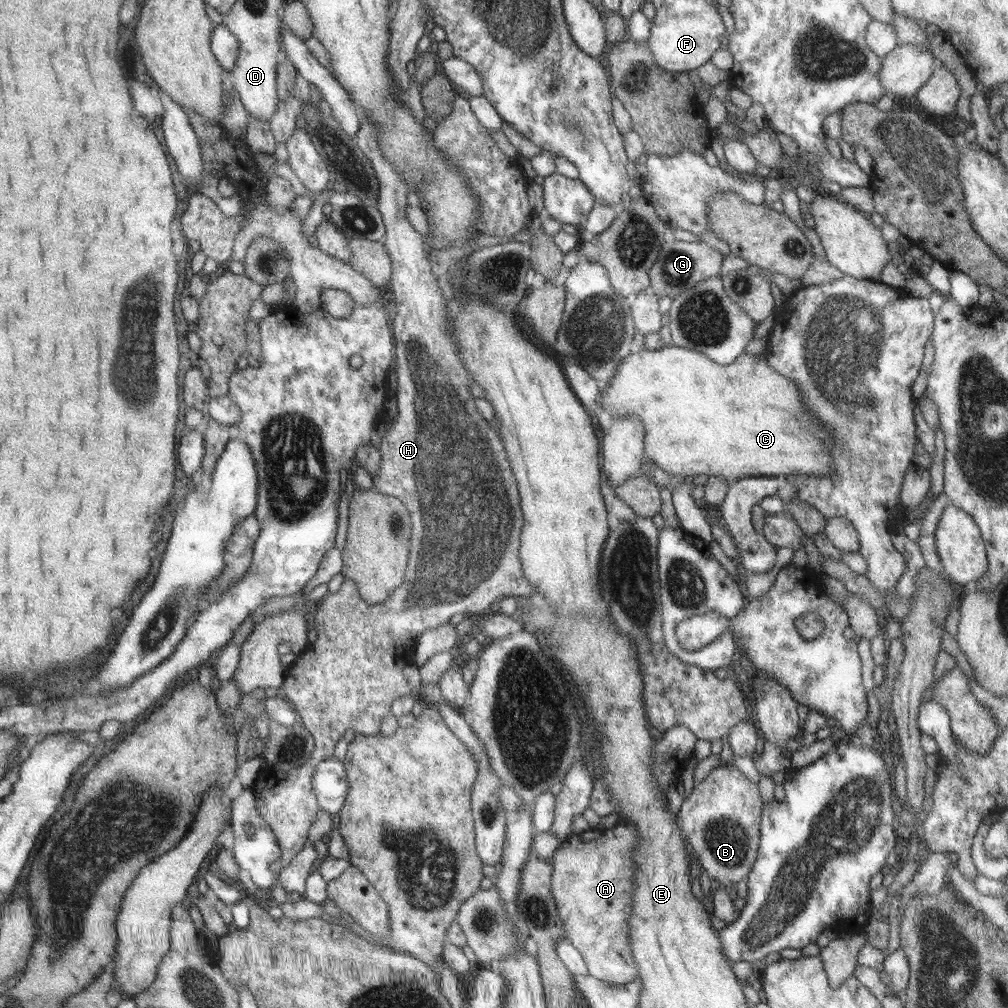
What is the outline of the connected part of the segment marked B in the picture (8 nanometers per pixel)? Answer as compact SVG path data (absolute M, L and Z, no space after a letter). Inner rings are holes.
M721 764L712 769L706 779L694 783L693 787L690 795L683 800L675 820L715 887L730 890L734 882L740 882L750 874L757 857L758 828L764 806L759 784L738 768Z

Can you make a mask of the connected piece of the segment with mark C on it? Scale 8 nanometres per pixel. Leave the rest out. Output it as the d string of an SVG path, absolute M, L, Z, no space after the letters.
M665 346L660 350L644 349L639 354L631 354L622 358L614 376L603 388L601 396L603 410L610 414L612 421L628 417L628 415L638 417L642 421L644 429L646 429L644 437L646 437L646 457L648 461L668 474L682 476L683 479L696 476L696 474L724 476L724 479L734 482L747 477L776 477L780 474L784 474L786 477L788 475L826 476L831 475L834 469L834 444L836 442L830 440L830 436L826 434L826 430L818 422L808 420L810 414L804 412L804 406L807 406L807 404L802 404L803 392L799 392L799 385L795 384L795 380L791 380L790 376L784 376L776 371L765 357L748 355L744 352L734 363L722 365L716 364L711 357L706 356L704 353L691 349L669 346Z

